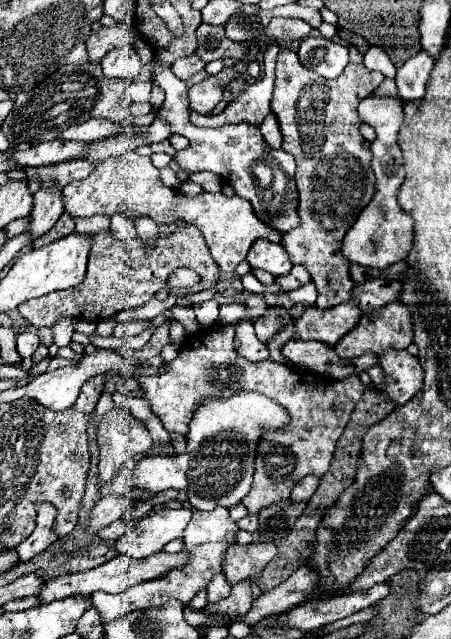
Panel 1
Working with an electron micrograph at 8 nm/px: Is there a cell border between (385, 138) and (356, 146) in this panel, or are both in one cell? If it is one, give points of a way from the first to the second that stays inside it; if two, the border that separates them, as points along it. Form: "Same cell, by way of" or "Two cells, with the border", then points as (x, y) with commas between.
Two cells, with the border (352, 226), (358, 219), (360, 212), (372, 201), (375, 194), (375, 174), (371, 167), (371, 143)

